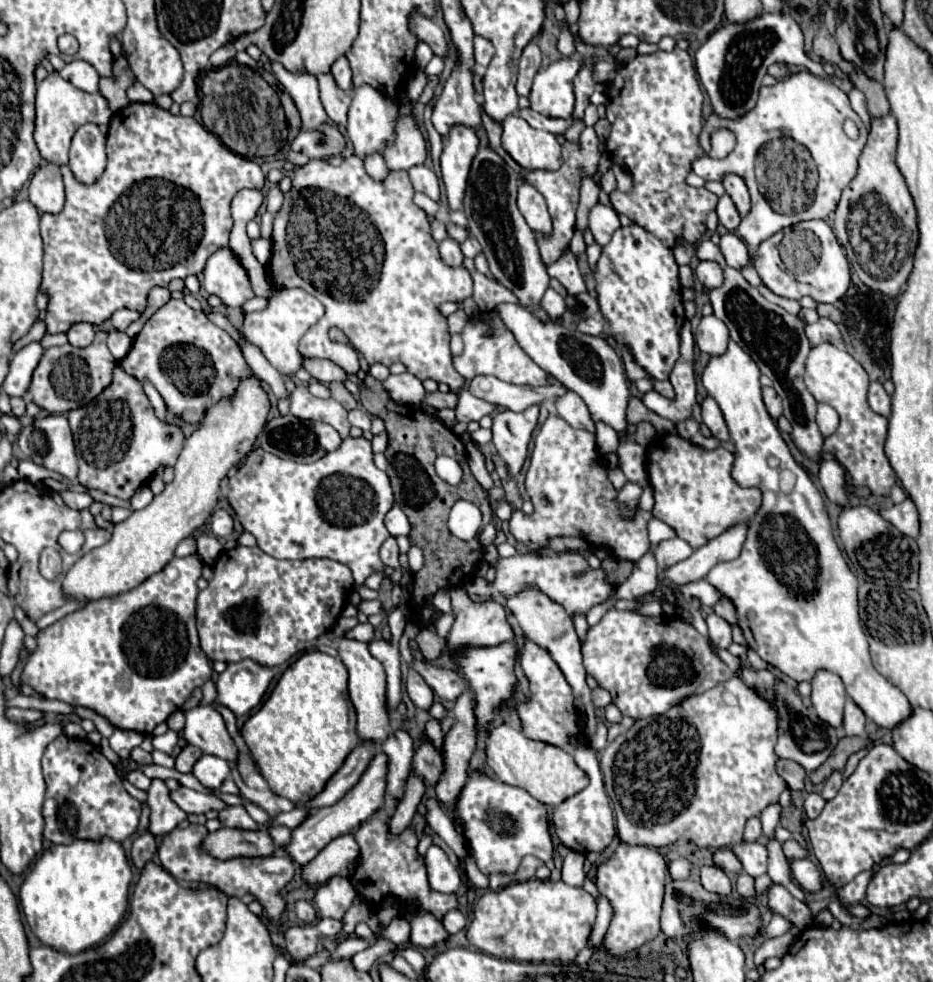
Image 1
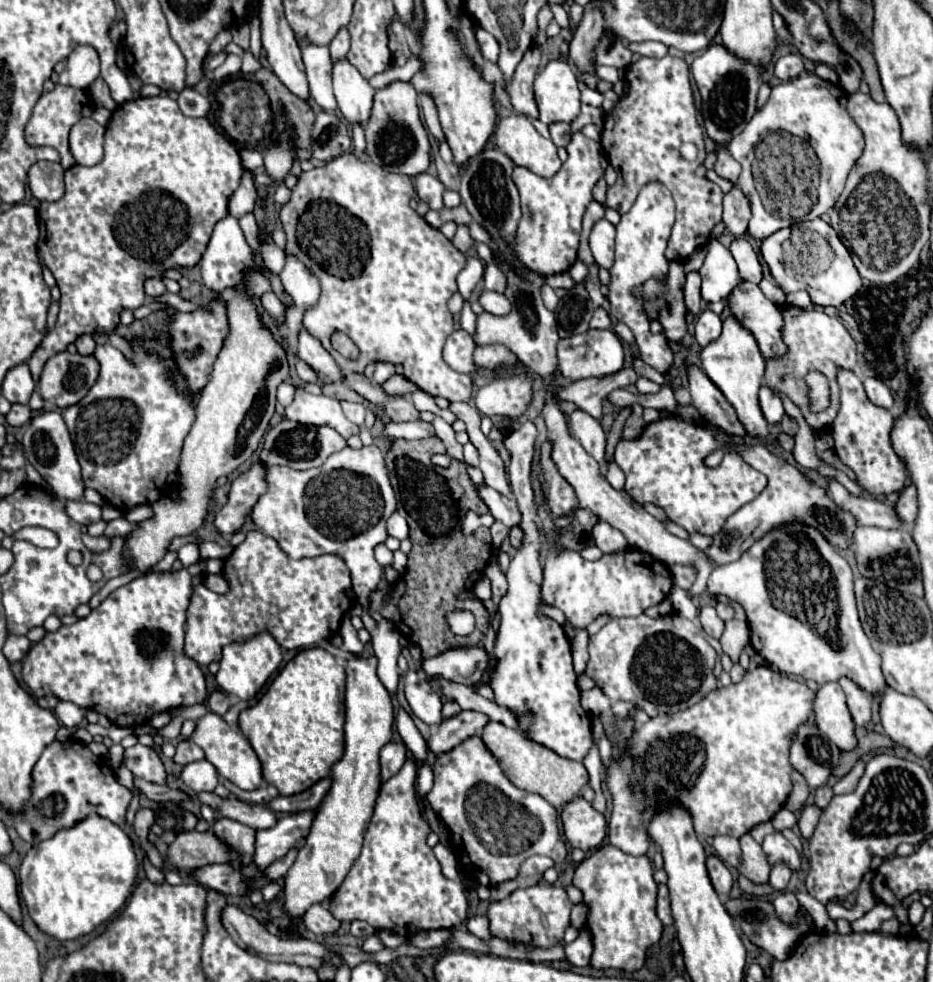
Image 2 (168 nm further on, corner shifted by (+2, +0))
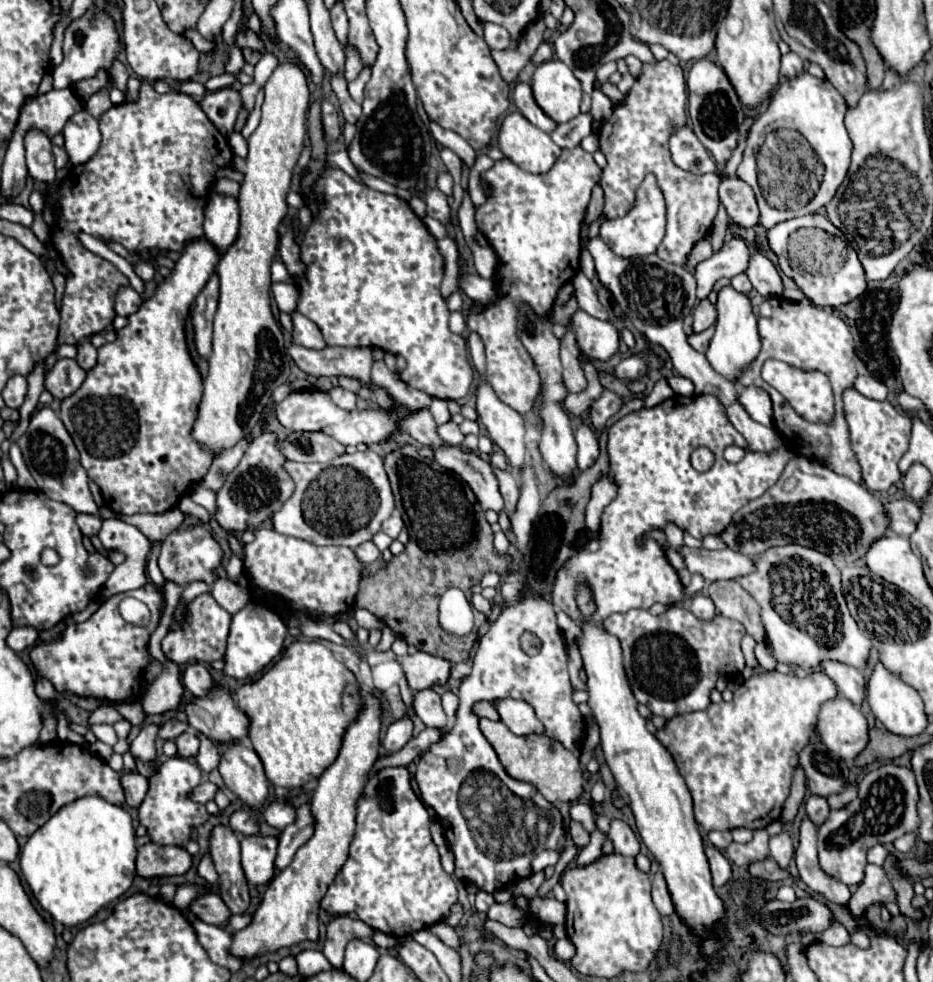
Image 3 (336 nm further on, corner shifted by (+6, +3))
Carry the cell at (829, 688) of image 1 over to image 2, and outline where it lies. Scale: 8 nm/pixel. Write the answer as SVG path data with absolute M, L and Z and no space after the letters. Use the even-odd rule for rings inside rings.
M831 681L819 687L815 699L815 721L821 733L825 733L841 751L851 751L857 747L855 723L839 683Z

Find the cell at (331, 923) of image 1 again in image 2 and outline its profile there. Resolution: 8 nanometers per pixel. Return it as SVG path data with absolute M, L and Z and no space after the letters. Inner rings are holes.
M407 759L399 773L381 785L363 851L341 887L331 895L331 913L339 921L361 919L377 931L391 931L411 939L419 931L455 929L467 919L463 885L441 873L441 865L427 845L431 827L417 803L415 777L417 765Z

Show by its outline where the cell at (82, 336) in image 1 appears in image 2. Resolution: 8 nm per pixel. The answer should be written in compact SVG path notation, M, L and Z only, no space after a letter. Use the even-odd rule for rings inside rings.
M81 335L81 339L75 341L79 355L93 355L95 353L95 341L91 335Z

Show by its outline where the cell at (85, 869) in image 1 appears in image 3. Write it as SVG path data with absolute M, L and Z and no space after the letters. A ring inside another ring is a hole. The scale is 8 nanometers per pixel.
M85 796L63 806L45 826L41 826L19 854L21 872L43 910L63 926L77 926L93 918L103 906L123 896L135 878L135 830L125 808L113 806L99 796Z

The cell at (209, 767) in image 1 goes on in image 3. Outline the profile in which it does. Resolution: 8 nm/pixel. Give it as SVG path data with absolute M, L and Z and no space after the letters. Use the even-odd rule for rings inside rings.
M181 756L169 758L155 776L149 778L149 790L139 806L139 822L147 828L147 834L155 844L161 846L183 846L183 842L189 838L191 828L203 824L209 814L205 808L201 808L197 802L189 800L187 794L199 786L203 780L201 768L195 762L189 762Z

